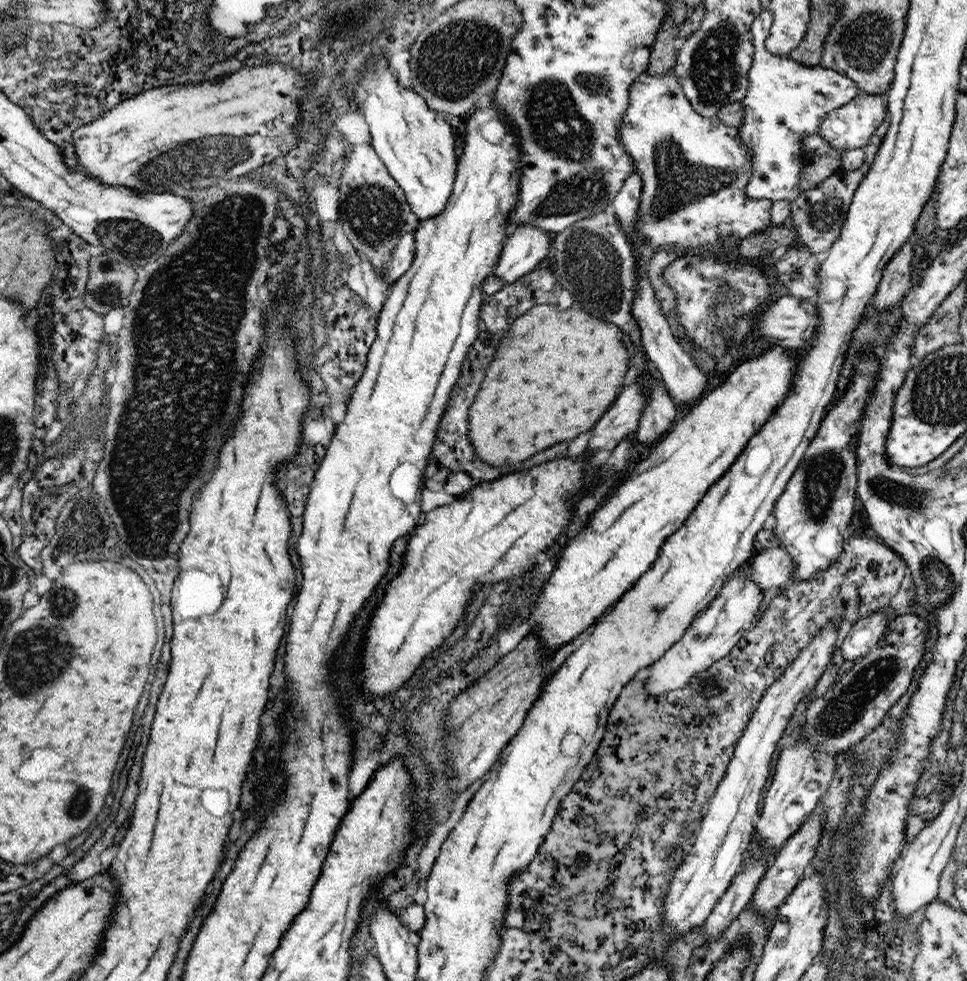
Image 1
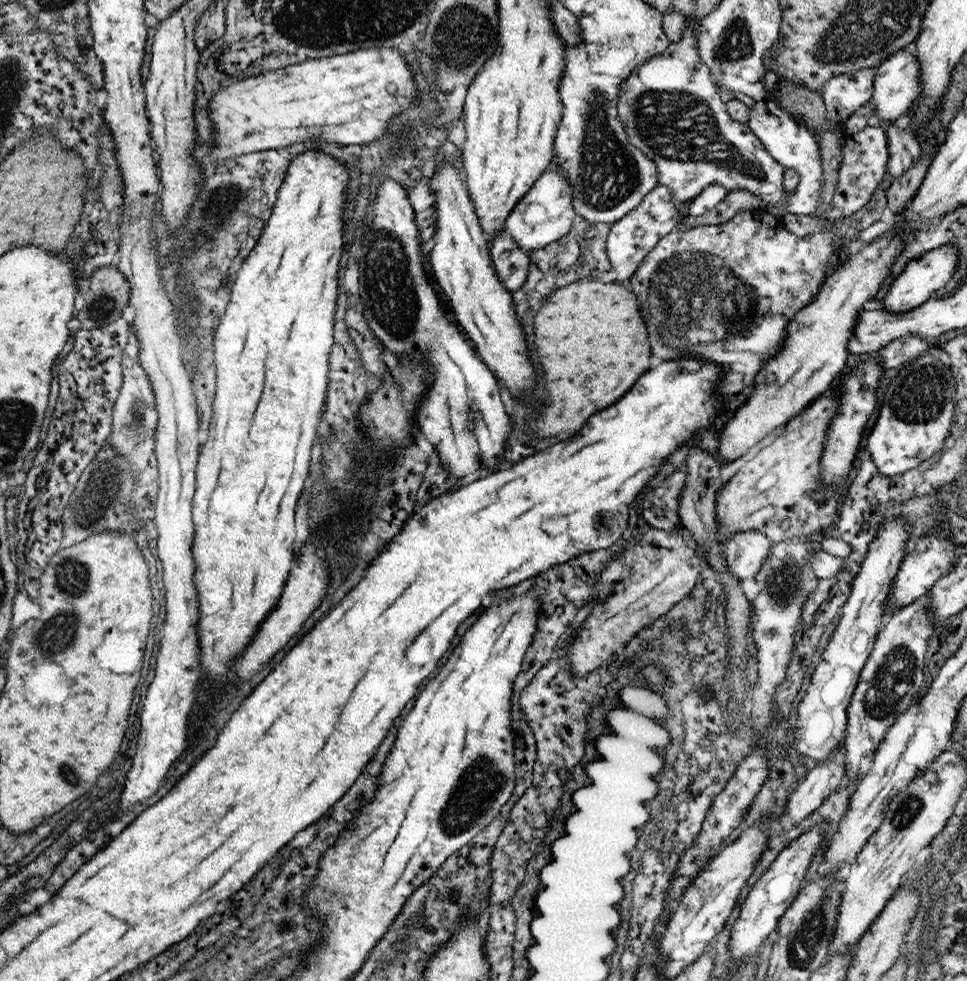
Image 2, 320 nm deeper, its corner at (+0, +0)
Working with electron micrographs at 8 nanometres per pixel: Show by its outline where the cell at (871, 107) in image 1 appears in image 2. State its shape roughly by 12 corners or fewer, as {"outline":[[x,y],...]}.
{"outline":[[914,46],[883,60],[874,119],[900,121],[923,89]]}

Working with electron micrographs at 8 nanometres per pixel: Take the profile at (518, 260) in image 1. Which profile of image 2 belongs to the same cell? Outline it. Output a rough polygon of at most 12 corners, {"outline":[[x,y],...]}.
{"outline":[[556,162],[509,214],[526,252],[570,230],[572,190]]}

